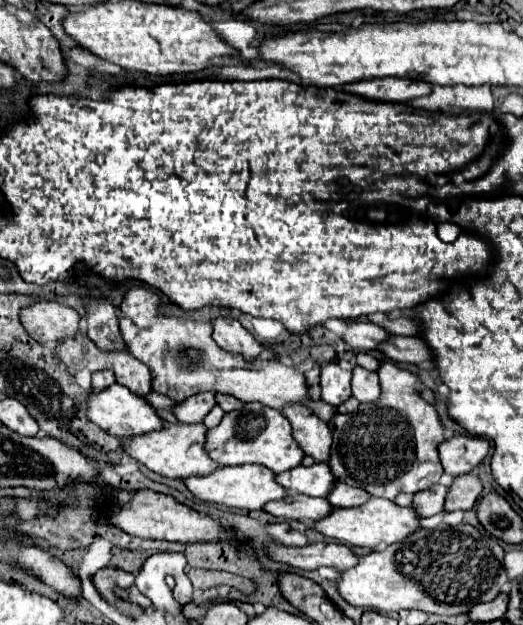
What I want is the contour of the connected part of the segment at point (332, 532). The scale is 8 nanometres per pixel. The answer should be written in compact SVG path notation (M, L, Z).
M370 498L362 506L356 508L334 508L332 514L316 520L312 528L328 538L344 540L348 546L362 546L362 548L384 548L392 542L400 542L400 538L406 538L414 530L418 530L418 514L408 506L400 508L392 500L384 498Z

